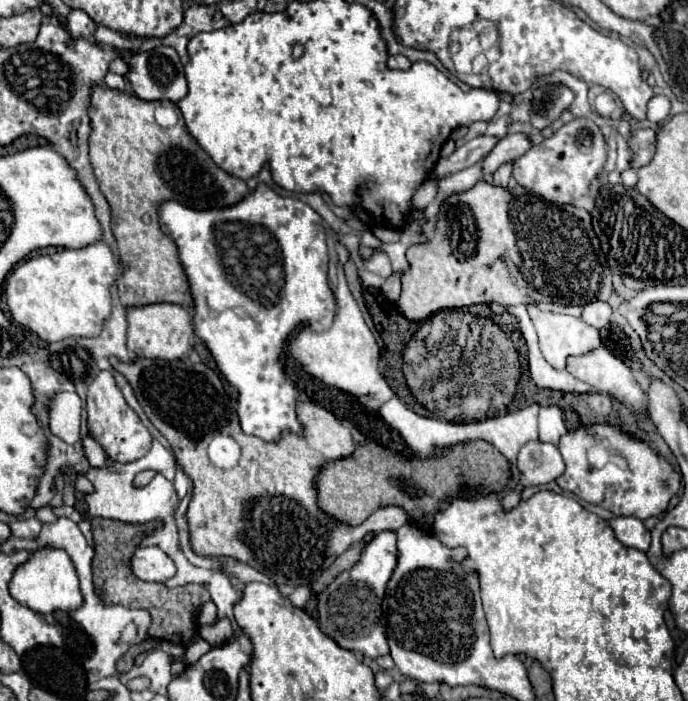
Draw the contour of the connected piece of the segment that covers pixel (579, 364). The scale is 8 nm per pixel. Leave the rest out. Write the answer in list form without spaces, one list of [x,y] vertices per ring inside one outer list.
[[[597,347],[583,355],[571,355],[567,359],[567,371],[589,383],[595,391],[603,391],[623,403],[631,403],[637,411],[647,407],[647,397],[633,379],[631,369],[605,347]]]

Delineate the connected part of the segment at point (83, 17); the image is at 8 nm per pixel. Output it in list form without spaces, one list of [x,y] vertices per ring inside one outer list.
[[[71,11],[71,15],[67,17],[67,27],[69,27],[69,33],[75,39],[77,37],[91,39],[93,33],[95,33],[95,21],[87,13],[75,13],[75,11]]]

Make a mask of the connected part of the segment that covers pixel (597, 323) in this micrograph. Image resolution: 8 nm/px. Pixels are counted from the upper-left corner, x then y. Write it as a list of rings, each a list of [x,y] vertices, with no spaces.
[[[593,299],[593,301],[589,301],[589,303],[583,307],[583,315],[581,315],[581,317],[583,317],[589,325],[601,329],[601,327],[605,327],[605,325],[609,323],[611,311],[613,311],[613,309],[611,309],[609,301]]]

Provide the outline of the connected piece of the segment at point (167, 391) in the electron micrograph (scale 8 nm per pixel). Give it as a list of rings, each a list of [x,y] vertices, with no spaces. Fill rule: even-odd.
[[[117,357],[109,359],[113,369],[123,373],[127,383],[133,387],[133,393],[147,413],[149,421],[155,429],[169,441],[177,465],[185,471],[185,475],[193,483],[193,497],[187,509],[187,523],[189,523],[189,539],[191,547],[197,555],[205,557],[235,557],[245,561],[255,569],[265,569],[265,573],[277,585],[311,585],[343,551],[351,545],[363,541],[367,531],[383,531],[383,529],[399,529],[407,523],[407,513],[397,505],[379,507],[369,521],[359,527],[349,527],[339,523],[337,519],[325,515],[317,507],[317,491],[313,477],[317,469],[333,459],[345,457],[353,453],[355,441],[347,427],[343,427],[333,413],[319,407],[313,401],[297,401],[297,419],[303,425],[303,433],[285,431],[277,441],[263,441],[255,435],[247,435],[239,427],[237,411],[231,405],[229,395],[223,389],[221,377],[209,369],[205,363],[191,363],[191,361],[163,361],[163,359],[145,359],[139,357],[133,363],[125,363]],[[215,435],[229,435],[237,441],[243,453],[243,461],[233,469],[219,469],[211,463],[207,455],[207,447]]]

